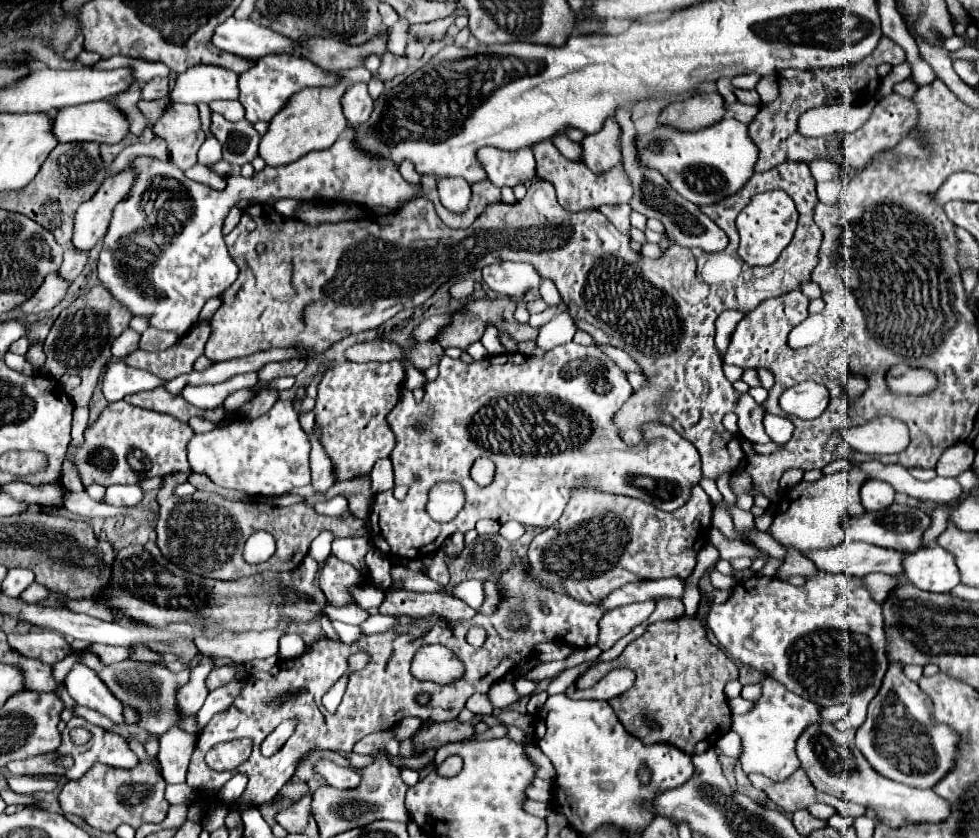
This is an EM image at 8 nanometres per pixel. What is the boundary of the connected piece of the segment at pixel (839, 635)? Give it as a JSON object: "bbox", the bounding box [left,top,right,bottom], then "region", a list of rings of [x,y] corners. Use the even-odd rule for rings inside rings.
{"bbox":[705,569,887,729],"region":[[[817,569],[817,573],[807,577],[801,587],[793,587],[779,577],[741,579],[725,603],[711,607],[705,621],[733,659],[777,679],[789,691],[811,699],[821,707],[847,703],[847,719],[853,729],[859,729],[861,723],[865,723],[867,705],[877,695],[887,671],[887,655],[881,605],[873,601],[861,577]]]}

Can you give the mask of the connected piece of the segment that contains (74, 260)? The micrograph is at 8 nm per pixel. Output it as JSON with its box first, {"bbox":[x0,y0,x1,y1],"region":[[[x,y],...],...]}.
{"bbox":[59,247,89,281],"region":[[[67,247],[65,257],[63,257],[63,265],[59,269],[59,275],[67,281],[73,281],[85,267],[89,253],[81,253],[81,251],[73,251],[73,247]]]}

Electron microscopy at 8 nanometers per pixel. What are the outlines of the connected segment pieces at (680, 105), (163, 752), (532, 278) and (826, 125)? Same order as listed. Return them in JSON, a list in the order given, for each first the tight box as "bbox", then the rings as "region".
[{"bbox":[659,93,725,131],"region":[[[695,93],[685,101],[667,105],[659,115],[659,123],[681,127],[681,131],[697,131],[721,121],[723,115],[725,103],[719,93]]]},{"bbox":[159,727,197,783],"region":[[[173,727],[159,739],[159,743],[161,743],[159,759],[161,759],[163,779],[167,783],[185,782],[189,759],[195,749],[197,737],[187,735],[185,731],[181,733],[179,727]]]},{"bbox":[483,261,541,297],"region":[[[501,261],[483,269],[483,281],[507,297],[523,297],[529,289],[539,289],[541,277],[529,263]]]},{"bbox":[799,105,873,137],"region":[[[823,105],[809,109],[799,119],[799,133],[803,137],[825,137],[831,133],[853,133],[871,115],[873,105]]]}]

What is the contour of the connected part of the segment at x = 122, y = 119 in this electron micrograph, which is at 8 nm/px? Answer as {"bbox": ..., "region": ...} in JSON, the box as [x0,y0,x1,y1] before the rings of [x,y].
{"bbox":[53,101,129,143],"region":[[[97,101],[85,105],[73,105],[59,109],[53,121],[53,133],[57,135],[59,143],[77,143],[77,141],[97,141],[97,143],[119,143],[129,135],[129,119],[127,115],[115,107],[111,101]]]}

